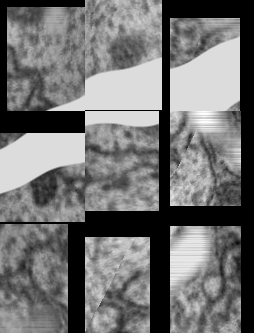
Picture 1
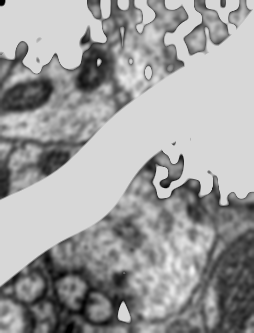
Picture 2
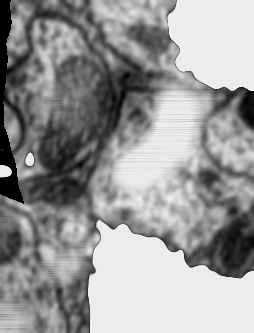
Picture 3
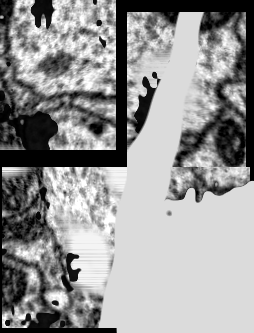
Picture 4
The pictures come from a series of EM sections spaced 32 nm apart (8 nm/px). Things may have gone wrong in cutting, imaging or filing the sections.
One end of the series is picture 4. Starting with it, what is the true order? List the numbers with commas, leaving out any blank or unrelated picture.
4, 3, 1, 2

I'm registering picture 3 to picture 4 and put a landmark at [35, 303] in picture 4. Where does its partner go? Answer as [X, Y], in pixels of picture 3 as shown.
[32, 259]

